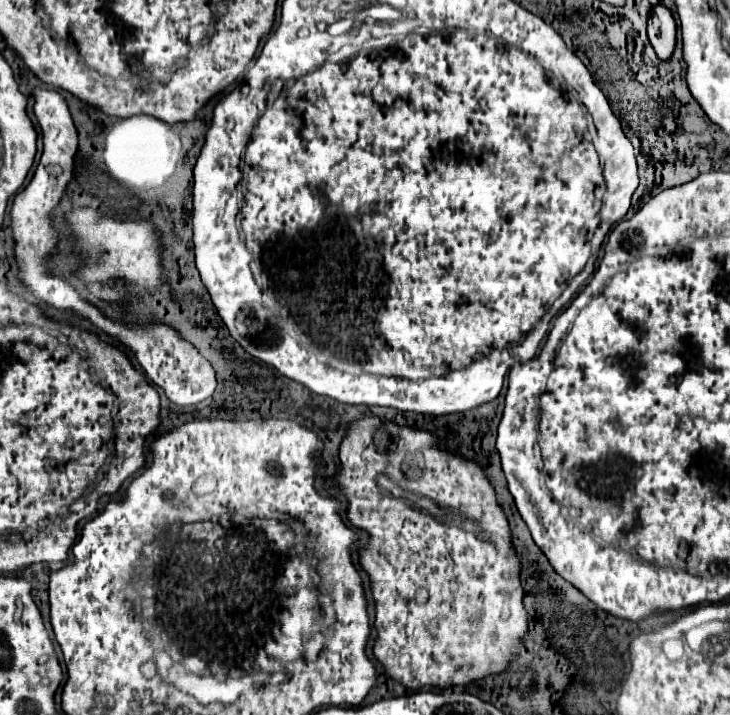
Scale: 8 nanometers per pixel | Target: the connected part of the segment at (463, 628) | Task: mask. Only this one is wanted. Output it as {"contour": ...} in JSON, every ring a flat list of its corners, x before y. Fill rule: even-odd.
{"contour":[[366,417,366,419,358,421,358,425,354,425,354,429,350,429,350,433,346,433,346,441,342,441,342,445,340,445,342,471,338,475,338,483,342,485,344,493,348,495,348,503,350,503,348,519,352,521,352,525,356,529,362,529,370,535,368,547,360,551,360,563,370,575,372,595,376,601,374,627,378,631,378,643,374,645,374,655,384,665,386,673,392,679,406,685,408,689,418,689,424,685,446,689,452,685,466,685,466,683,470,683,474,679,482,679,490,673,500,673,506,669,510,657,520,651,520,639,528,629,528,617,526,617,526,609,522,605,522,587,520,587,520,579,518,579,520,565,518,565,518,557,514,555,514,549,510,545,508,521,506,521,504,511,496,503,494,487,490,485,484,471,476,463,464,461,456,455,448,455,448,453,440,451,436,447,436,443,438,443,438,439,430,437,430,433,414,431,408,427,398,427,398,425,394,425,390,421,382,421,378,417],[418,589,428,591,428,599,424,603,416,601]]}

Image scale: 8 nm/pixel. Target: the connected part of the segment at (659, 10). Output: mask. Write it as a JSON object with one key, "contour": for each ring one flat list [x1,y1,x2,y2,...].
{"contour":[[656,5,648,17,648,37,660,59,670,59,676,45,676,23,666,5]]}

